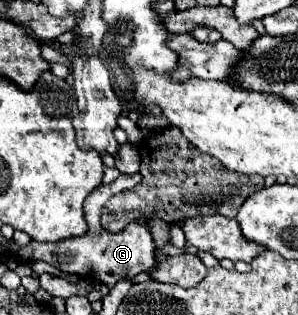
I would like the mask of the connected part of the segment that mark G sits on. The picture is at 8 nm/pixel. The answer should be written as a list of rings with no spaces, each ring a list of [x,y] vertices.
[[[136,173],[136,175],[120,175],[110,185],[102,185],[86,201],[86,221],[88,221],[90,229],[84,237],[72,237],[68,241],[58,241],[56,245],[30,241],[24,249],[20,249],[20,253],[18,253],[20,259],[22,261],[30,261],[30,259],[46,261],[46,263],[54,265],[56,269],[60,269],[62,273],[78,275],[78,277],[84,277],[86,281],[100,281],[108,289],[112,289],[120,279],[132,279],[138,273],[148,271],[154,265],[154,241],[148,231],[148,219],[136,219],[136,221],[128,223],[120,233],[110,233],[100,225],[100,211],[106,205],[106,201],[120,191],[132,189],[140,181],[142,181],[142,175]]]

